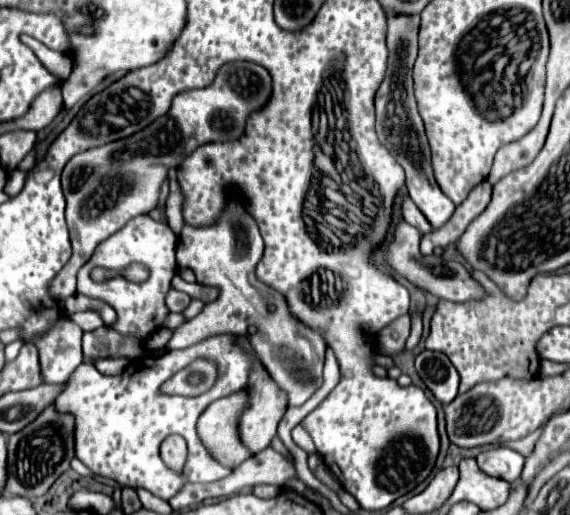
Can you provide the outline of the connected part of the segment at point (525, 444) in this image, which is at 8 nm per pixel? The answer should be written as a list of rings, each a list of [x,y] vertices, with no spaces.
[[[541,425],[535,433],[531,433],[531,435],[527,435],[525,439],[519,439],[519,441],[509,441],[509,443],[499,443],[499,445],[505,445],[505,447],[511,447],[511,449],[515,449],[515,451],[519,451],[521,455],[525,455],[525,457],[529,457],[531,453],[533,453],[533,449],[535,449],[535,443],[537,443],[537,439],[541,437],[541,431],[543,431],[543,427],[545,425]]]

